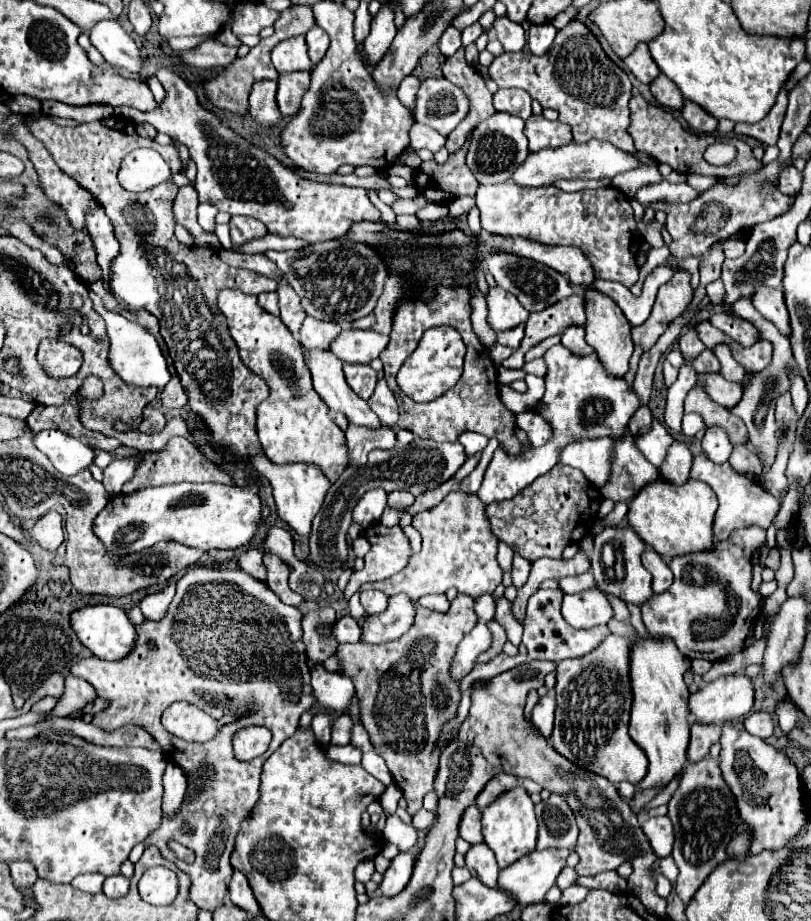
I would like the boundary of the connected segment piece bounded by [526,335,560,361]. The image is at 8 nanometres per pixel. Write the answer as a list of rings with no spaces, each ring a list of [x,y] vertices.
[[[554,335],[554,337],[548,337],[548,339],[544,339],[544,341],[540,341],[538,345],[534,345],[528,353],[526,353],[526,361],[532,361],[532,359],[536,359],[536,357],[542,357],[552,345],[556,345],[556,343],[560,343],[560,335]]]

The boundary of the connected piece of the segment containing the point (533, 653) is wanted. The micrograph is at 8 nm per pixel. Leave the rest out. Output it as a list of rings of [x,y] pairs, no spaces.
[[[540,589],[538,593],[534,593],[530,597],[528,617],[526,617],[526,625],[524,625],[524,637],[522,637],[522,645],[526,645],[530,659],[548,659],[548,661],[560,663],[564,659],[584,657],[592,649],[596,649],[604,641],[604,637],[610,635],[606,625],[592,627],[592,629],[574,629],[574,627],[570,627],[564,621],[562,613],[560,613],[562,595],[564,593],[560,589],[548,589],[548,591]]]

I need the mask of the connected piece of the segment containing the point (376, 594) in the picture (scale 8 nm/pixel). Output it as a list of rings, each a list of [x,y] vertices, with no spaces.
[[[362,591],[360,603],[368,615],[376,615],[388,607],[388,595],[384,595],[382,591]]]

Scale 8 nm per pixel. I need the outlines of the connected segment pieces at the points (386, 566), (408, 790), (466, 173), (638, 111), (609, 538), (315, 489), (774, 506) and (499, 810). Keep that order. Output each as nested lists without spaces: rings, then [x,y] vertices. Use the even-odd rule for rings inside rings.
[[[378,523],[368,527],[364,537],[370,541],[370,551],[364,557],[366,565],[362,571],[352,573],[344,591],[346,599],[350,599],[360,585],[368,581],[382,581],[396,575],[400,569],[404,569],[404,565],[408,565],[408,557],[412,557],[410,541],[400,527],[386,527]]]
[[[456,595],[446,613],[430,611],[416,603],[414,625],[398,641],[388,641],[382,649],[368,649],[362,643],[338,645],[342,659],[356,659],[350,663],[350,671],[362,703],[362,723],[376,753],[384,757],[394,783],[408,801],[410,815],[422,807],[424,795],[434,791],[434,777],[442,753],[438,747],[440,731],[456,717],[462,699],[460,683],[452,679],[450,667],[456,645],[478,623],[472,605],[474,599],[464,595]]]
[[[468,139],[460,151],[452,153],[446,163],[422,161],[414,173],[414,187],[428,203],[450,203],[462,195],[476,195],[478,181],[466,165]]]
[[[638,91],[632,95],[632,101],[630,101],[630,127],[628,127],[628,133],[632,135],[634,139],[634,147],[636,151],[642,151],[646,155],[650,155],[652,159],[656,159],[658,163],[666,163],[670,165],[674,171],[678,173],[698,173],[698,175],[712,175],[716,179],[726,179],[730,175],[740,175],[740,173],[750,173],[750,171],[758,171],[762,167],[762,163],[752,155],[752,149],[738,137],[718,137],[716,141],[724,141],[724,143],[730,143],[738,149],[738,155],[736,159],[730,163],[730,165],[724,165],[724,167],[714,167],[710,163],[704,161],[704,151],[708,147],[708,137],[702,137],[702,135],[696,135],[692,133],[690,129],[684,129],[680,125],[680,121],[668,111],[664,109],[662,105],[656,105],[656,103],[650,103],[646,101]]]
[[[606,527],[604,533],[600,533],[594,539],[594,551],[590,553],[590,571],[594,575],[594,581],[598,589],[606,595],[614,595],[626,603],[642,605],[652,599],[652,575],[642,567],[640,555],[646,549],[646,543],[634,533],[634,529],[614,529]]]
[[[256,453],[250,457],[250,463],[270,481],[272,485],[272,495],[278,507],[278,517],[296,533],[296,535],[310,535],[310,525],[320,509],[326,491],[330,489],[330,481],[322,475],[320,469],[314,465],[302,465],[302,463],[292,463],[292,465],[274,465],[264,457],[264,453]]]
[[[704,453],[694,457],[694,465],[692,465],[690,475],[692,475],[692,479],[700,479],[700,481],[708,483],[712,487],[712,491],[716,493],[716,497],[718,497],[720,507],[718,507],[716,519],[714,519],[714,535],[716,535],[718,541],[728,539],[732,531],[742,529],[742,527],[756,525],[756,527],[768,529],[770,523],[772,523],[772,517],[780,509],[778,501],[768,491],[764,491],[760,483],[750,481],[748,477],[744,481],[744,475],[732,471],[730,463],[722,463],[722,465],[712,463]]]
[[[516,787],[508,793],[500,795],[498,801],[494,801],[492,805],[488,805],[482,811],[482,833],[484,833],[486,845],[494,851],[500,869],[512,865],[520,857],[534,851],[536,837],[538,837],[538,823],[536,823],[534,803],[532,803],[530,795],[522,787]]]

